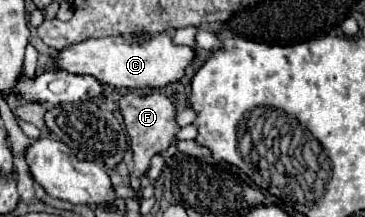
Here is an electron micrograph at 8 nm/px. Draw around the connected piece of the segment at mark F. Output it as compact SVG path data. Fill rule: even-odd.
M129 91L117 101L117 109L125 119L127 133L131 137L131 149L133 149L133 169L129 173L129 187L139 193L141 179L147 173L149 159L161 151L165 151L171 143L177 143L175 135L179 131L179 125L175 123L175 107L163 93L151 93L151 95L137 95L135 91Z

